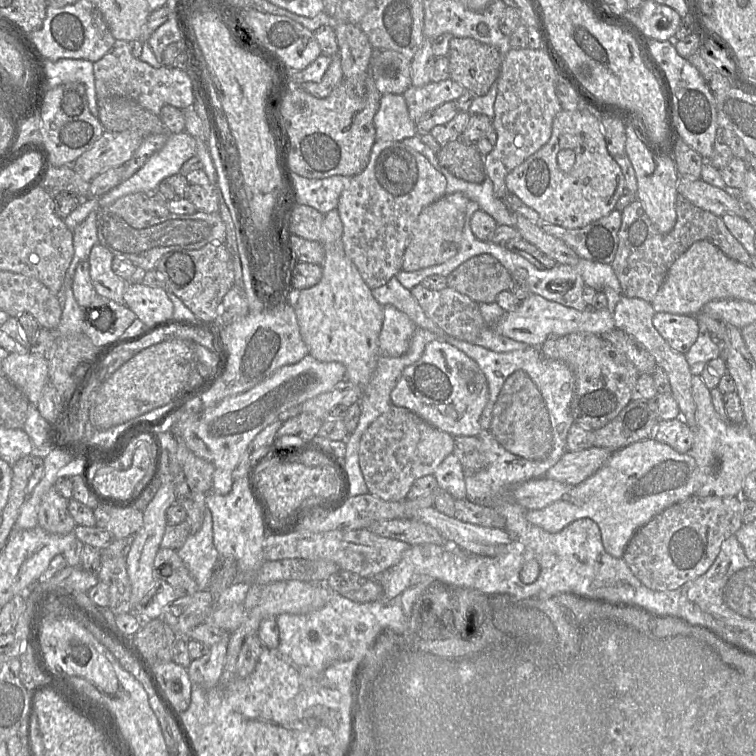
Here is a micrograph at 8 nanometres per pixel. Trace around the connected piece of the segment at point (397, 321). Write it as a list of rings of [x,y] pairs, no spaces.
[[[392,305],[384,306],[379,334],[380,356],[399,357],[405,354],[416,328],[407,314]]]

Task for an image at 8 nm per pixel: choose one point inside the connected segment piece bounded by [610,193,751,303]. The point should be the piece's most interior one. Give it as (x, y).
(644, 256)

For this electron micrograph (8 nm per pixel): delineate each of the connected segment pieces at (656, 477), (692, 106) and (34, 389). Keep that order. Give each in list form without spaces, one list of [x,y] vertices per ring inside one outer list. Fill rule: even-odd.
[[[647,439],[612,453],[609,460],[595,474],[574,486],[566,499],[542,509],[527,511],[526,518],[531,524],[550,533],[560,532],[575,520],[590,518],[600,529],[605,551],[615,558],[623,558],[629,541],[639,528],[668,507],[695,495],[699,488],[699,468],[690,454],[679,453],[667,444]]]
[[[650,40],[650,51],[665,71],[673,94],[673,112],[680,138],[708,159],[713,151],[718,131],[717,106],[714,93],[706,84],[700,72],[680,56],[670,41]]]
[[[27,352],[9,353],[2,362],[5,377],[27,398],[29,404],[37,405],[43,388],[49,382],[49,361]]]

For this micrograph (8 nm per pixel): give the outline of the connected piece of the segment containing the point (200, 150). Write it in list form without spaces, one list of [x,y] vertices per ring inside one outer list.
[[[182,131],[176,134],[169,134],[164,147],[153,154],[135,174],[101,196],[99,198],[99,208],[105,208],[128,194],[144,193],[150,195],[156,192],[162,180],[178,174],[182,165],[195,155],[201,160],[203,170],[207,174],[211,186],[213,186],[216,183],[216,171],[207,144],[203,139],[194,138],[186,131]]]

